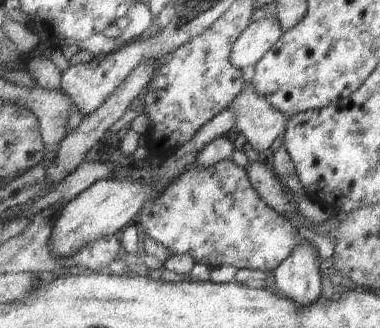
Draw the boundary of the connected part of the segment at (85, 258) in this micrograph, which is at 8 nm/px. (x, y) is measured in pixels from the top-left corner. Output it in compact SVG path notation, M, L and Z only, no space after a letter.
M104 236L97 242L88 244L75 253L74 258L59 259L59 264L66 270L69 267L83 267L93 272L110 267L114 260L122 258L124 252L120 240L114 236Z

